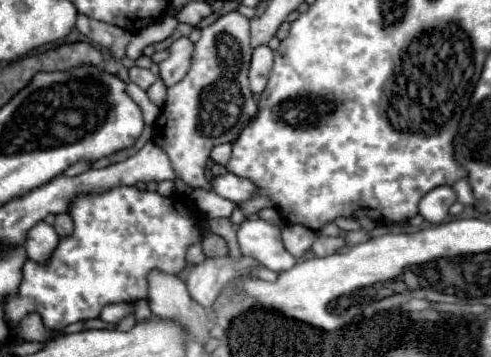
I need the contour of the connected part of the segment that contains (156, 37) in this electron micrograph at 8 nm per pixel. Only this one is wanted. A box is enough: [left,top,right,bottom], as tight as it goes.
[127,18,177,60]

